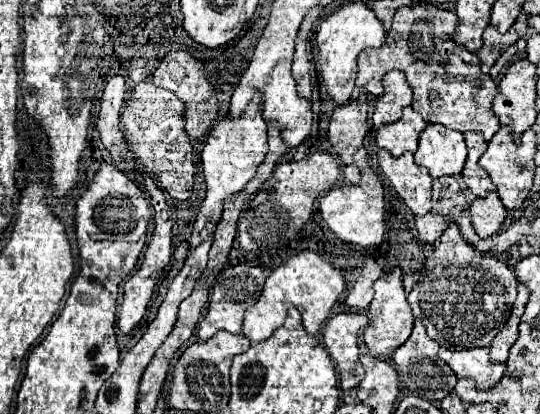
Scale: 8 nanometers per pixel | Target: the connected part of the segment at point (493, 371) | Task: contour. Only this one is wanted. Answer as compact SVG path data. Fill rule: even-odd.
M490 346L470 350L440 350L440 358L454 370L458 378L476 380L480 390L490 390L502 380L506 362L490 360Z

